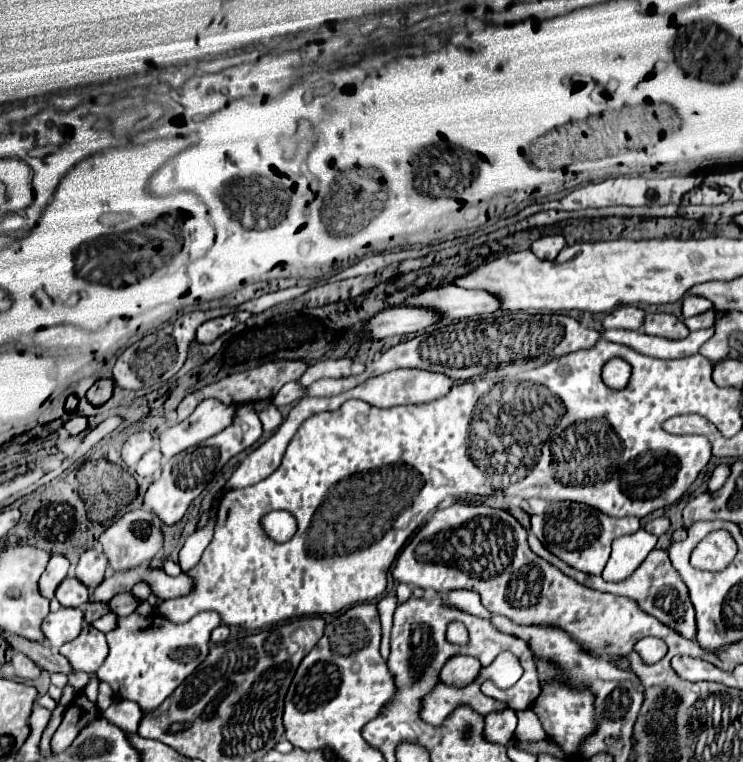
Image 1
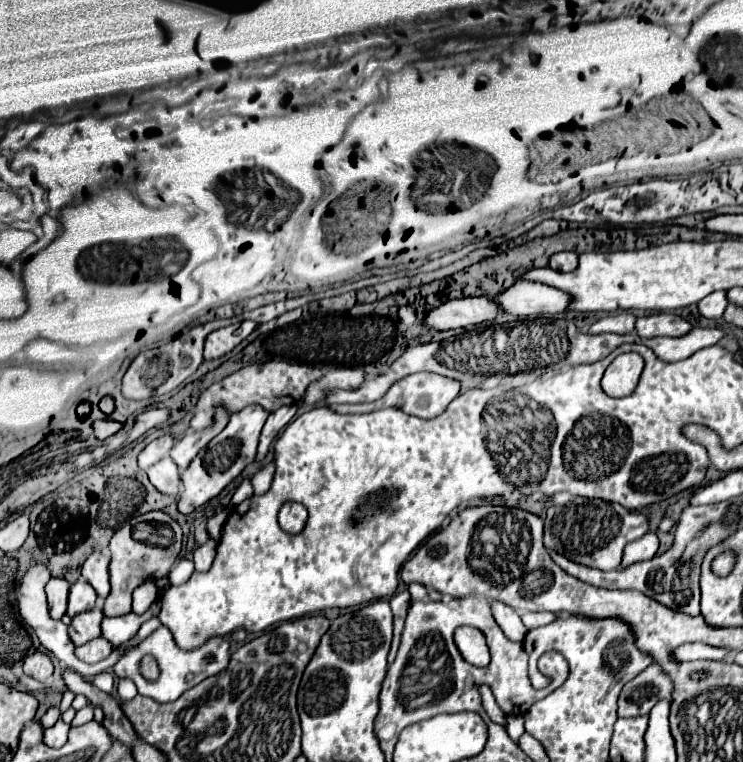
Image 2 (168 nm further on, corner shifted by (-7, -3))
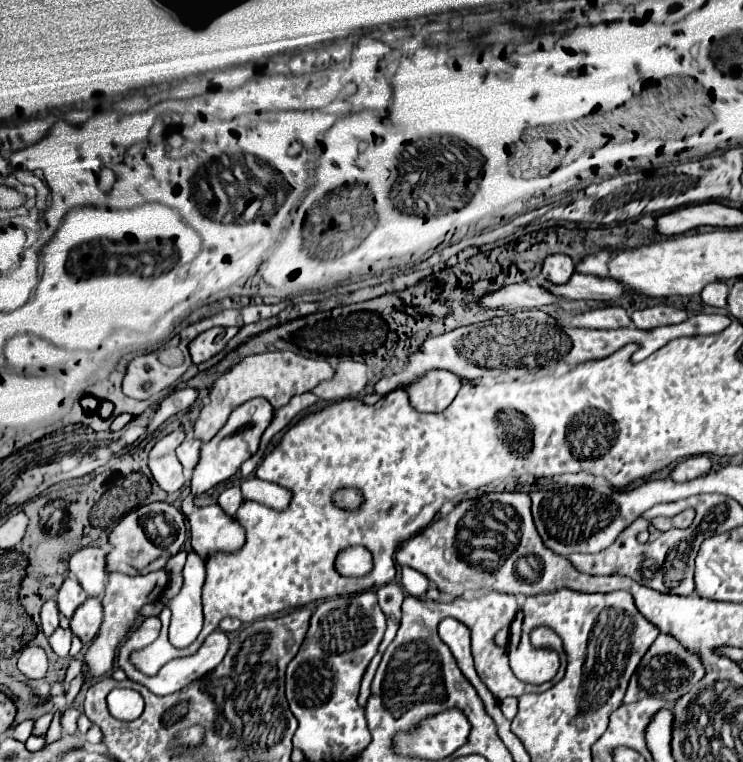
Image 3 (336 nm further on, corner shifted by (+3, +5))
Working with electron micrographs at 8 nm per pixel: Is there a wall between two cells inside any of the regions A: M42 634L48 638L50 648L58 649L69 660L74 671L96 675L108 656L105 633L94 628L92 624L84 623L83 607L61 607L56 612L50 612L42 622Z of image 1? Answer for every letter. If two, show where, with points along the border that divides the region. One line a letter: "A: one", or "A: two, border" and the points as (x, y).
A: two, border (84, 623), (80, 632), (73, 639), (66, 641), (57, 648)

